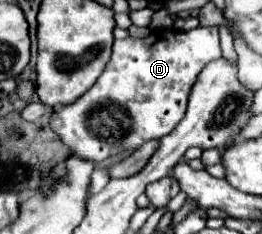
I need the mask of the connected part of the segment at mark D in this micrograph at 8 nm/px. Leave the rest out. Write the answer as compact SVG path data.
M196 27L192 31L174 29L174 33L172 31L150 33L144 39L134 39L134 37L116 39L112 47L112 59L108 61L98 81L92 85L90 91L78 97L78 101L66 107L60 107L50 117L50 127L56 131L62 143L68 145L70 151L84 161L100 163L122 151L138 149L146 141L168 135L180 123L180 119L186 113L190 89L194 87L200 69L220 55L222 51L220 51L218 27Z

